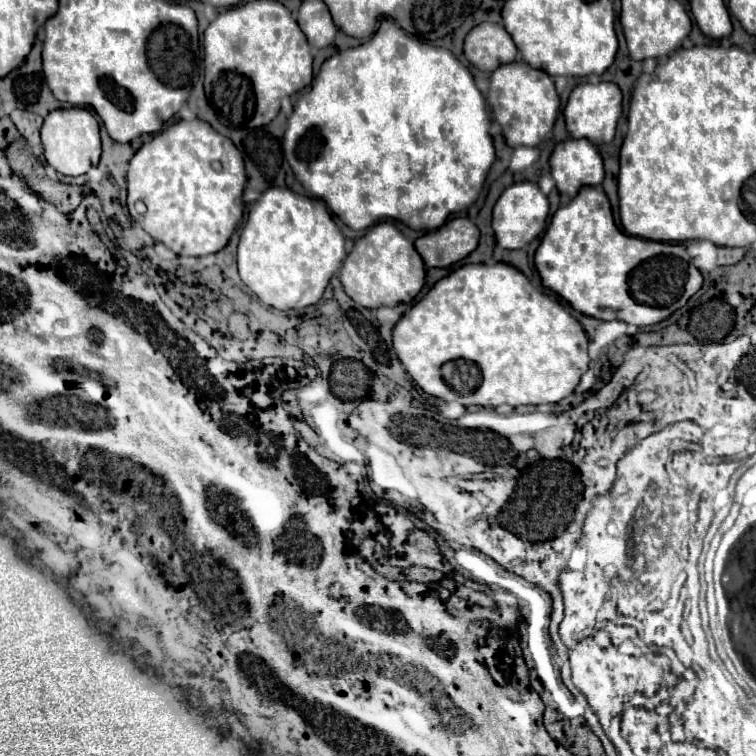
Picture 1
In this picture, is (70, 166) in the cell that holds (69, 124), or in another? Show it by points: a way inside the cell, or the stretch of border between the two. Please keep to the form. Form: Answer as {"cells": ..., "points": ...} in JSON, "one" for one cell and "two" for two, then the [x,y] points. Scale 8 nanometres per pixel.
{"cells":"one","points":[[74,145]]}

